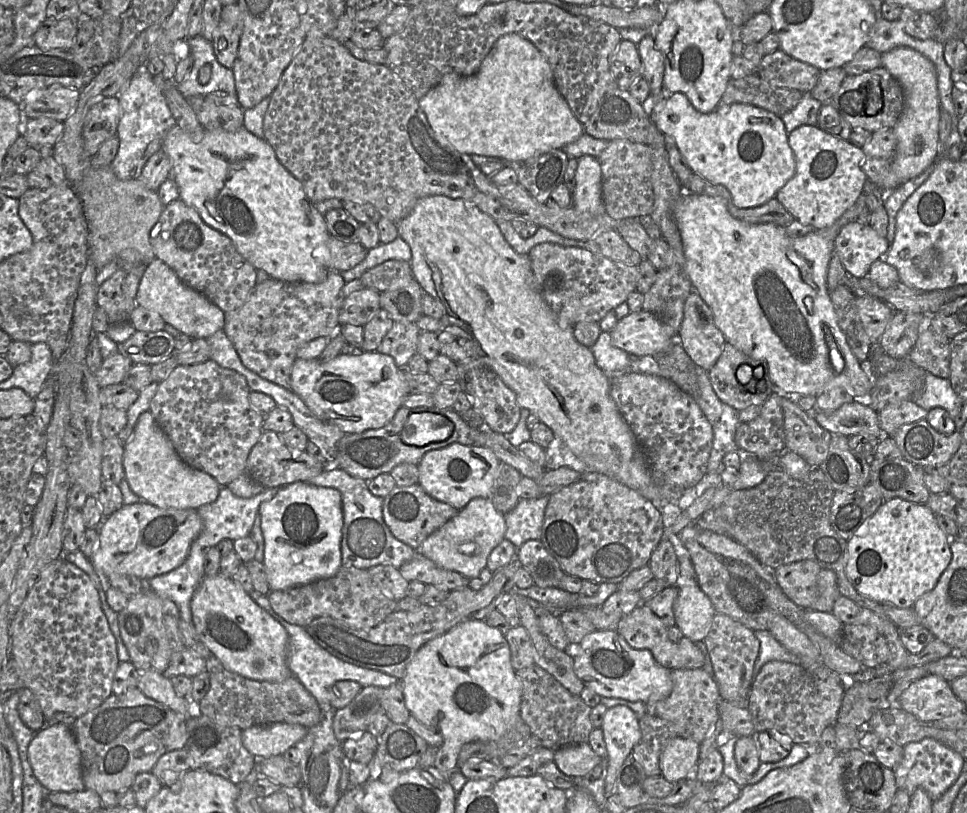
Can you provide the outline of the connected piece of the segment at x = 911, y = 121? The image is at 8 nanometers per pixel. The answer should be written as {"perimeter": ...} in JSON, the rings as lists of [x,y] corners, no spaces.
{"perimeter":[[[896,47],[881,54],[881,65],[904,90],[904,109],[893,128],[897,139],[896,153],[882,182],[883,191],[892,191],[919,176],[937,161],[941,105],[936,68],[927,57],[908,47]]]}

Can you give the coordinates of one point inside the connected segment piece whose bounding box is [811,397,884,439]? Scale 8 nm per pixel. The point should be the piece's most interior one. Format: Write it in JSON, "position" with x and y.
{"position":[853,418]}

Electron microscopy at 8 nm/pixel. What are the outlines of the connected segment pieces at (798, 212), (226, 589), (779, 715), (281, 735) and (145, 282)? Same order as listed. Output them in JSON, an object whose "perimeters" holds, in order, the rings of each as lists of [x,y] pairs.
{"perimeters":[[[[803,125],[788,134],[795,159],[794,176],[777,192],[775,199],[800,223],[823,230],[831,227],[864,191],[868,180],[863,171],[865,155],[848,140],[830,135],[818,127]]],[[[220,573],[213,577],[206,576],[195,591],[190,608],[197,634],[226,669],[257,681],[280,682],[293,676],[287,665],[287,630],[259,606],[233,578]]],[[[770,661],[755,677],[748,696],[755,733],[777,730],[811,750],[824,729],[837,721],[844,692],[842,677],[825,665],[806,670],[800,664]]],[[[273,723],[252,726],[241,732],[243,746],[254,756],[271,757],[295,746],[308,732],[300,724]]],[[[157,257],[147,264],[135,302],[136,305],[159,312],[167,324],[192,339],[207,339],[217,331],[224,330],[225,312],[204,294],[183,282],[172,268]]]]}

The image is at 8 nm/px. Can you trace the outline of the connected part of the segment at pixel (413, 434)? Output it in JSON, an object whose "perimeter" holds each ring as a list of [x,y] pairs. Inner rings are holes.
{"perimeter":[[[413,412],[407,418],[400,436],[405,444],[422,447],[445,440],[450,434],[451,424],[443,415]]]}

